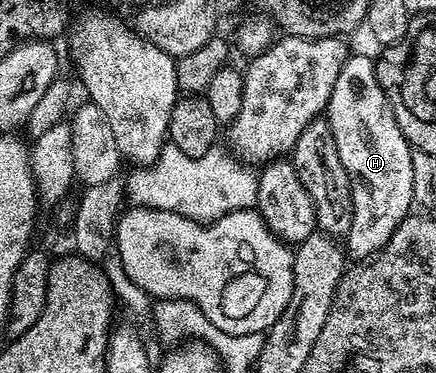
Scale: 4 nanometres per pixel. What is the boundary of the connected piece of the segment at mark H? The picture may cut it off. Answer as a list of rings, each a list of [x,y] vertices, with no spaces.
[[[353,54],[345,61],[343,70],[339,70],[339,78],[335,78],[335,90],[331,90],[327,119],[331,126],[331,134],[335,134],[335,150],[339,150],[339,162],[343,162],[343,170],[347,170],[349,175],[353,199],[353,217],[347,237],[347,252],[352,259],[354,256],[354,261],[365,262],[376,256],[380,248],[387,246],[391,234],[395,234],[399,222],[403,222],[403,218],[410,215],[412,208],[409,207],[415,204],[414,149],[403,134],[403,130],[399,130],[399,122],[391,110],[387,94],[383,86],[379,86],[374,57]]]

